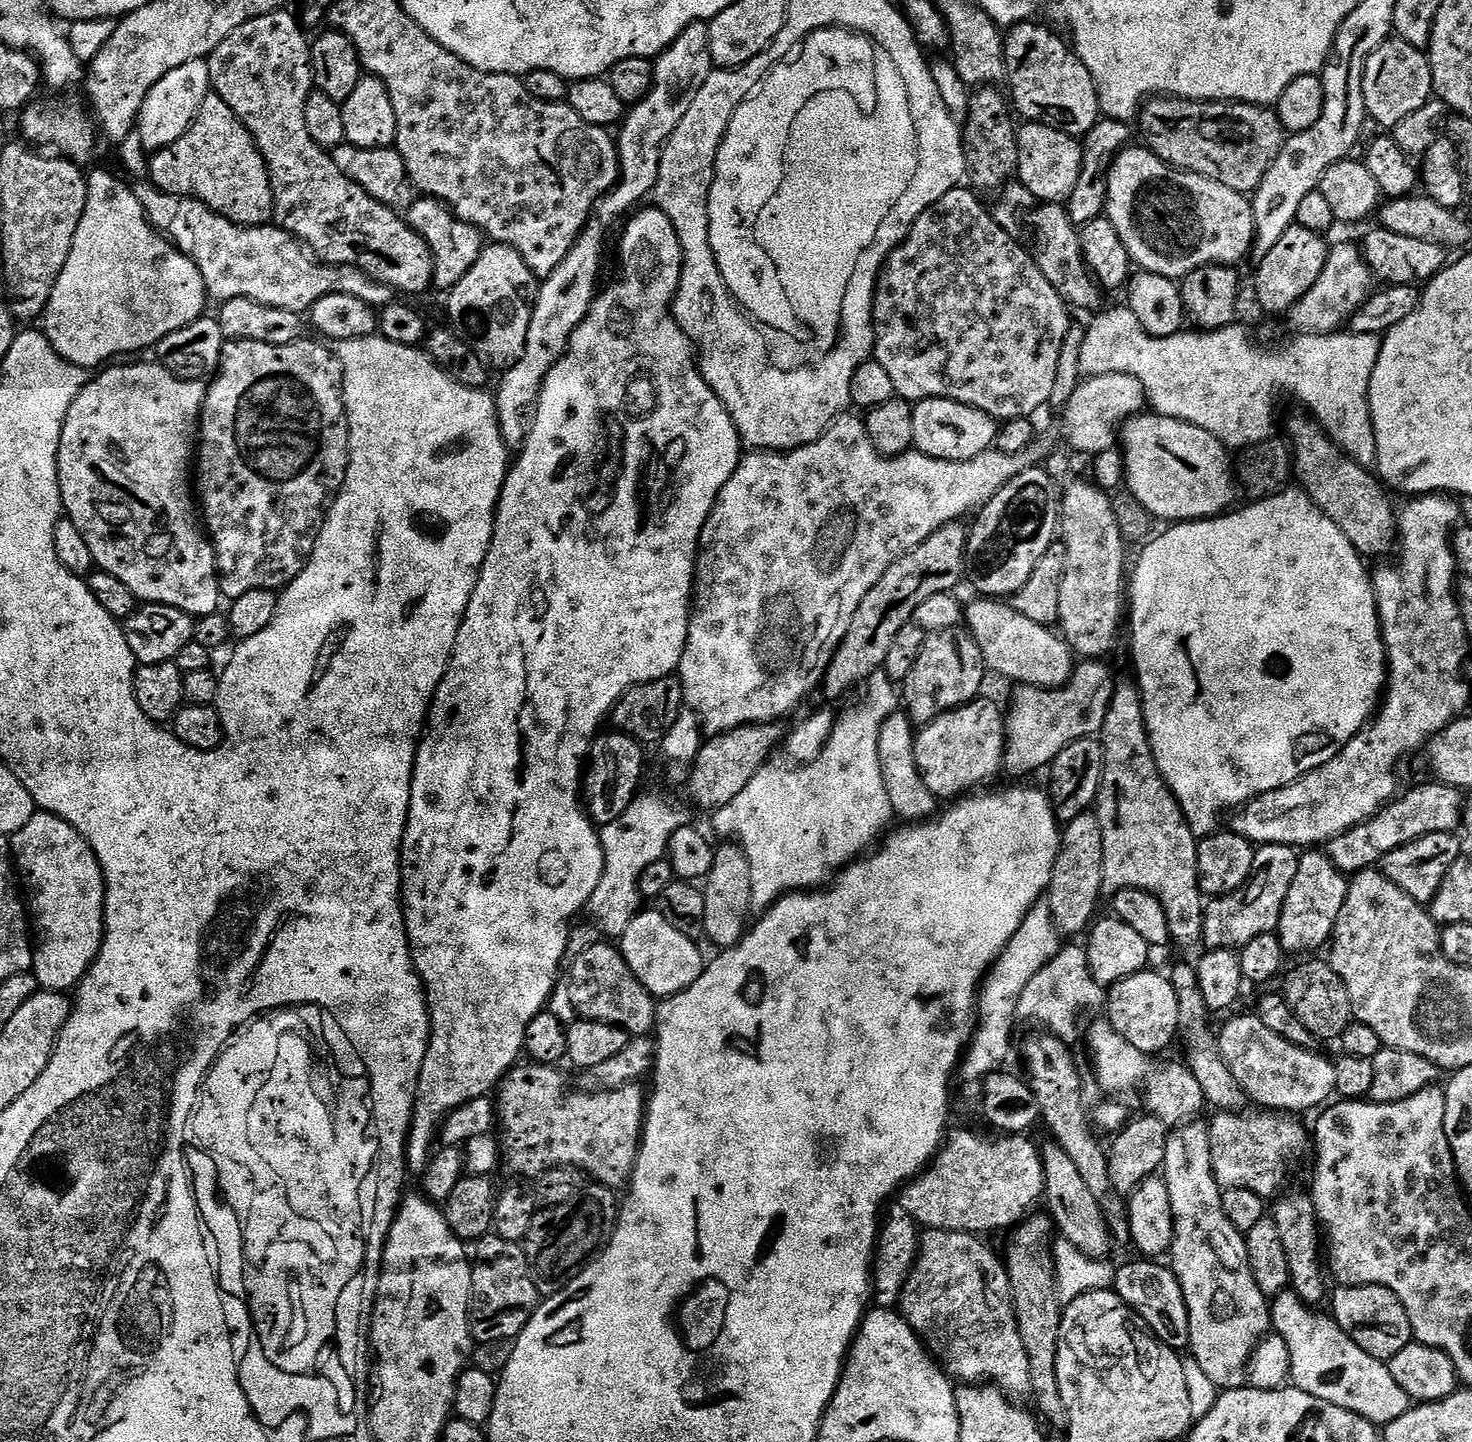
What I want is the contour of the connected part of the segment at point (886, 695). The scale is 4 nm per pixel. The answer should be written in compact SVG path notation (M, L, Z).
M883 671L872 676L869 687L868 697L835 721L819 758L809 764L792 766L789 772L773 766L760 768L750 780L750 786L734 802L717 808L711 817L717 834L724 836L720 838L739 844L750 862L752 906L757 913L767 912L789 892L820 890L831 885L849 864L861 859L889 831L888 823L894 820L894 813L882 776L878 740L884 723L901 707L902 700L897 685Z

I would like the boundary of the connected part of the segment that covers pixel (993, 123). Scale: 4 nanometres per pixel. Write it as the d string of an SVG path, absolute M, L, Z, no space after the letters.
M980 86L972 92L972 101L968 118L963 124L963 138L965 148L965 162L967 164L967 179L972 180L971 187L977 193L995 194L1008 183L1009 180L1016 176L1018 170L1018 124L1012 121L1014 117L1013 109L1010 107L1010 100L1007 95L1000 93L1001 89L996 86Z

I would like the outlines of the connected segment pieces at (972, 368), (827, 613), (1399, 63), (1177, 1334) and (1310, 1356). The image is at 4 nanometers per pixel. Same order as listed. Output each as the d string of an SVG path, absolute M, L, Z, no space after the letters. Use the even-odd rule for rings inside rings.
M964 186L950 190L950 194L938 198L938 202L931 204L922 213L918 222L914 222L908 237L889 254L888 263L884 265L877 282L876 305L872 308L872 321L876 327L874 358L882 366L886 366L890 378L894 378L896 395L899 399L919 402L942 398L962 402L966 406L974 406L978 410L982 410L997 422L1024 417L1032 418L1036 416L1035 412L1040 407L1044 408L1049 403L1053 393L1059 354L1070 327L1070 320L1068 320L1070 308L1058 294L1058 290L1054 290L1054 286L1050 286L1050 282L1046 282L1046 274L1042 274L1042 270L1038 270L1031 251L1025 245L1023 248L1017 237L1006 234L1006 230L1002 230L1002 226L998 226L998 222L994 222L986 204L984 208L983 202L979 199L983 200L975 191Z
M845 414L830 425L814 442L810 442L801 448L794 448L790 452L766 452L763 450L752 450L747 454L741 455L740 464L734 470L734 474L726 482L726 486L722 486L722 490L716 499L716 505L712 507L712 513L708 516L706 526L700 535L700 547L696 557L696 582L694 585L694 603L692 606L692 619L688 622L688 645L680 659L678 669L678 679L684 686L684 702L691 711L700 717L703 731L708 734L723 734L732 731L733 728L741 728L744 724L770 724L773 722L783 721L783 716L788 716L812 691L821 687L824 675L832 662L832 653L839 648L840 643L846 638L846 634L850 630L850 622L854 622L854 614L858 610L858 606L862 602L862 598L866 598L866 594L870 594L870 590L882 578L882 574L886 574L886 570L890 570L890 566L894 566L894 562L902 559L907 552L913 552L918 546L922 546L922 542L926 542L938 530L942 530L947 524L955 524L963 521L963 516L968 516L983 508L984 505L991 502L1003 487L1006 487L1016 475L1022 474L1028 468L1035 468L1045 459L1046 452L1038 446L1031 446L1020 453L1002 453L997 450L989 450L978 454L972 460L939 460L938 458L930 458L926 453L919 450L904 452L901 456L882 456L880 451L874 446L874 442L870 442L868 437L868 426L863 419L860 420L853 414Z
M1389 38L1374 54L1370 54L1364 63L1364 110L1388 130L1395 128L1402 118L1410 118L1414 110L1422 110L1422 106L1433 99L1432 67L1427 55L1421 49L1410 46L1410 42L1399 38Z
M1135 1258L1129 1264L1116 1268L1114 1291L1130 1310L1137 1312L1152 1335L1166 1346L1177 1350L1190 1345L1190 1314L1186 1310L1186 1298L1175 1272L1167 1263L1152 1258Z
M1291 1290L1278 1294L1270 1304L1272 1310L1271 1331L1286 1342L1286 1347L1290 1352L1290 1380L1295 1387L1301 1388L1306 1394L1310 1394L1321 1405L1333 1404L1342 1410L1350 1410L1362 1418L1368 1419L1371 1424L1383 1426L1402 1418L1410 1407L1410 1401L1406 1390L1394 1382L1394 1376L1390 1374L1385 1361L1374 1358L1358 1346L1358 1342L1350 1339L1342 1331L1331 1315L1324 1316L1313 1305L1302 1302L1298 1294Z

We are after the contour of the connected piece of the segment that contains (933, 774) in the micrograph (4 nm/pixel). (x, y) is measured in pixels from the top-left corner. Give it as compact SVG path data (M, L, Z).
M977 698L960 708L950 710L946 714L942 714L934 722L923 725L916 732L914 758L918 762L918 770L922 774L922 782L926 782L926 786L930 786L930 794L934 794L937 801L952 802L957 798L963 798L975 793L985 787L984 782L998 779L1000 771L1005 771L1006 712L1005 709L1000 709L994 701L984 699Z

